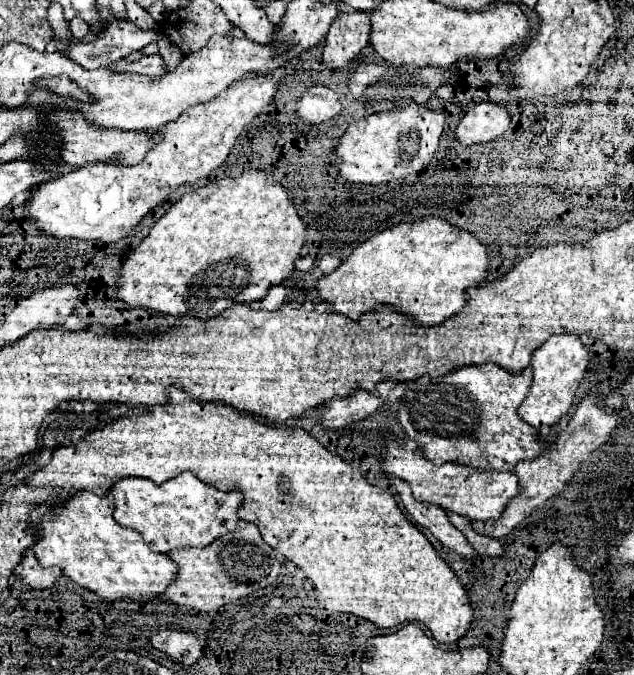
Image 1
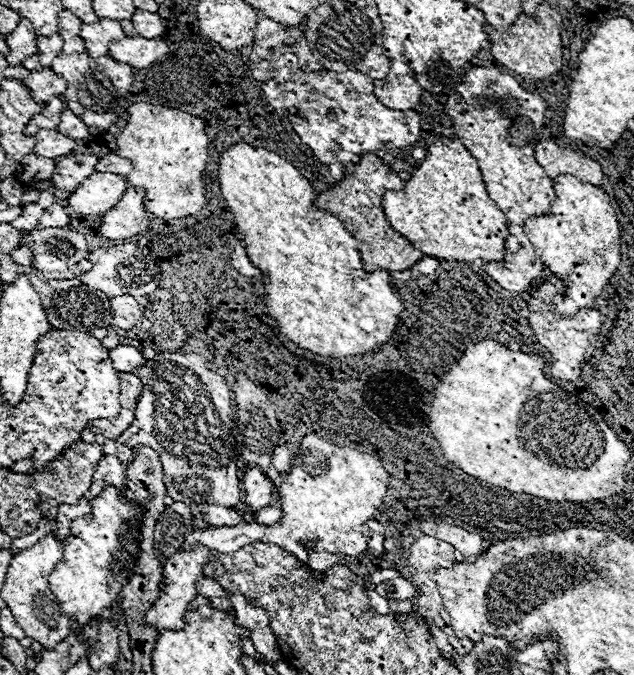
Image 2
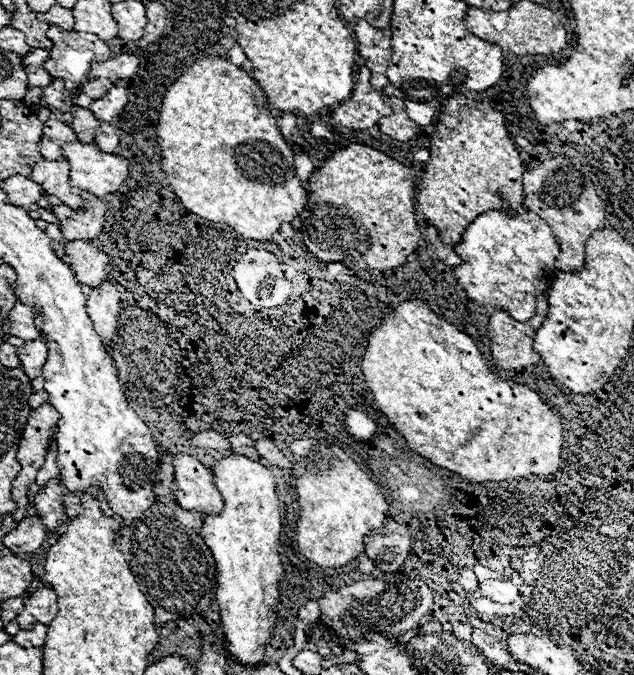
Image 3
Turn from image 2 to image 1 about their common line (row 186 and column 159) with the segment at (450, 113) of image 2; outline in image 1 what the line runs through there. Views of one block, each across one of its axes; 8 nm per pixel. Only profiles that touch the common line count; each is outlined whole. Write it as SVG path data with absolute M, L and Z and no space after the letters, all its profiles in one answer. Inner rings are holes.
M184 472L178 478L164 482L162 486L152 484L152 480L140 478L120 480L112 486L112 496L116 502L114 520L120 526L138 530L148 548L160 554L168 554L170 550L184 546L204 548L216 538L234 532L240 522L236 510L243 501L243 494L239 489L218 492L216 488L200 482L192 472Z

